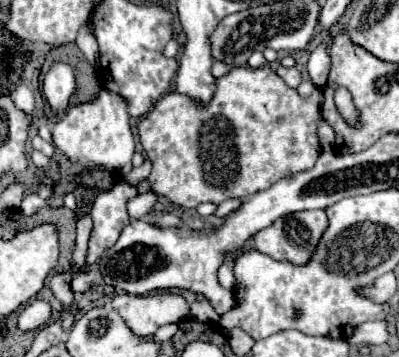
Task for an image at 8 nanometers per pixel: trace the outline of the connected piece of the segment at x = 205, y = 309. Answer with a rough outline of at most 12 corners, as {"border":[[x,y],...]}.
{"border":[[202,295],[192,301],[196,321],[218,323],[220,315]]}

